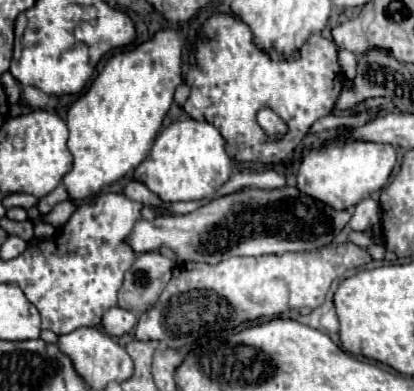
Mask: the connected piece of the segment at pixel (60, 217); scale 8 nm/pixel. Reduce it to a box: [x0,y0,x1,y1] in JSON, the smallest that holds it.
[45,201,77,229]

